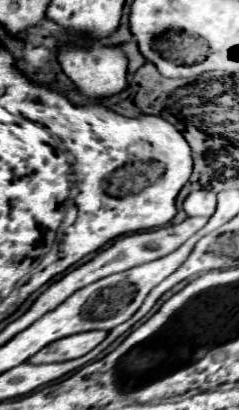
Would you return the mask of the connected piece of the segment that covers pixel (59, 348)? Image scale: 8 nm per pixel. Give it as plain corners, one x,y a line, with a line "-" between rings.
92,330
92,332
82,332
78,336
62,338
42,348
42,352
38,352
38,356
32,356
28,362
30,364
50,364
50,362
74,360
94,350
106,336
108,336
106,330

